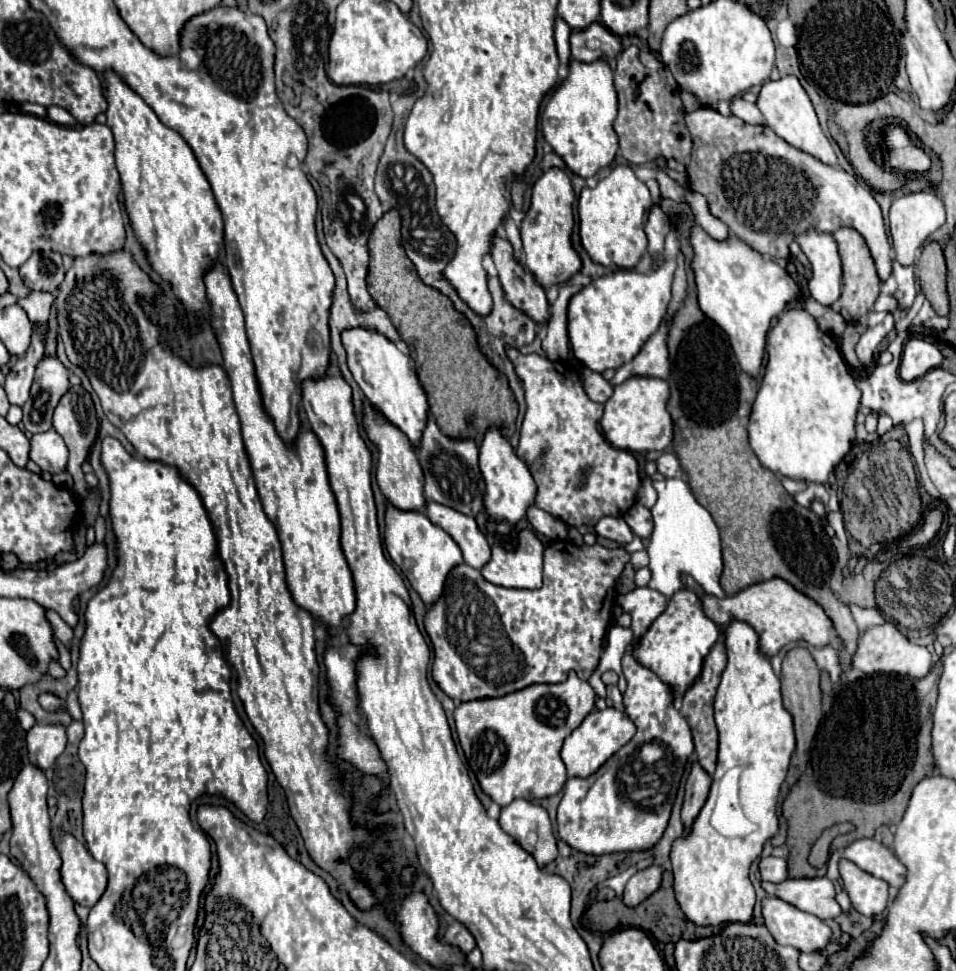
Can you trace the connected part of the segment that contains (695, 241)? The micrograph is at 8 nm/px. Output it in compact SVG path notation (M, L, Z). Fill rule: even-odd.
M694 223L690 229L690 245L694 247L694 279L702 313L728 335L740 367L750 375L758 375L770 321L798 297L798 285L778 263L764 259L732 233L728 239L716 241L698 223Z

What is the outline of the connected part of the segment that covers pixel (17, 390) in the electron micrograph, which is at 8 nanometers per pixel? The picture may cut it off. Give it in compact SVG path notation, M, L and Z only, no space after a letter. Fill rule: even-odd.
M32 323L32 341L28 351L24 353L24 357L20 357L10 373L6 375L6 383L4 383L4 391L8 395L10 405L18 405L22 407L28 397L30 397L30 385L32 385L32 375L34 375L34 367L40 361L40 357L44 355L44 333L46 327L42 323Z

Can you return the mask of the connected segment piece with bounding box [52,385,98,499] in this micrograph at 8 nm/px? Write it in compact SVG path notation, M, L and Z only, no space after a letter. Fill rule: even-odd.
M82 385L70 387L68 393L60 399L58 407L54 409L54 421L52 421L52 423L54 423L54 429L62 435L64 443L66 443L66 447L68 447L68 453L70 453L66 469L68 469L68 473L74 477L74 493L84 499L88 485L86 485L86 481L84 481L82 463L86 461L88 451L90 451L90 447L92 447L92 443L94 443L94 439L96 439L96 435L98 435L98 417L96 417L96 411L94 411L92 397L88 395L88 391L86 391Z

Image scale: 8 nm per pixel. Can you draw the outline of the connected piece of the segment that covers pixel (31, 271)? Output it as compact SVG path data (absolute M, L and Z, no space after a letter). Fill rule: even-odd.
M54 251L36 253L20 267L20 275L32 291L56 293L60 283L64 281L62 255L56 255Z

